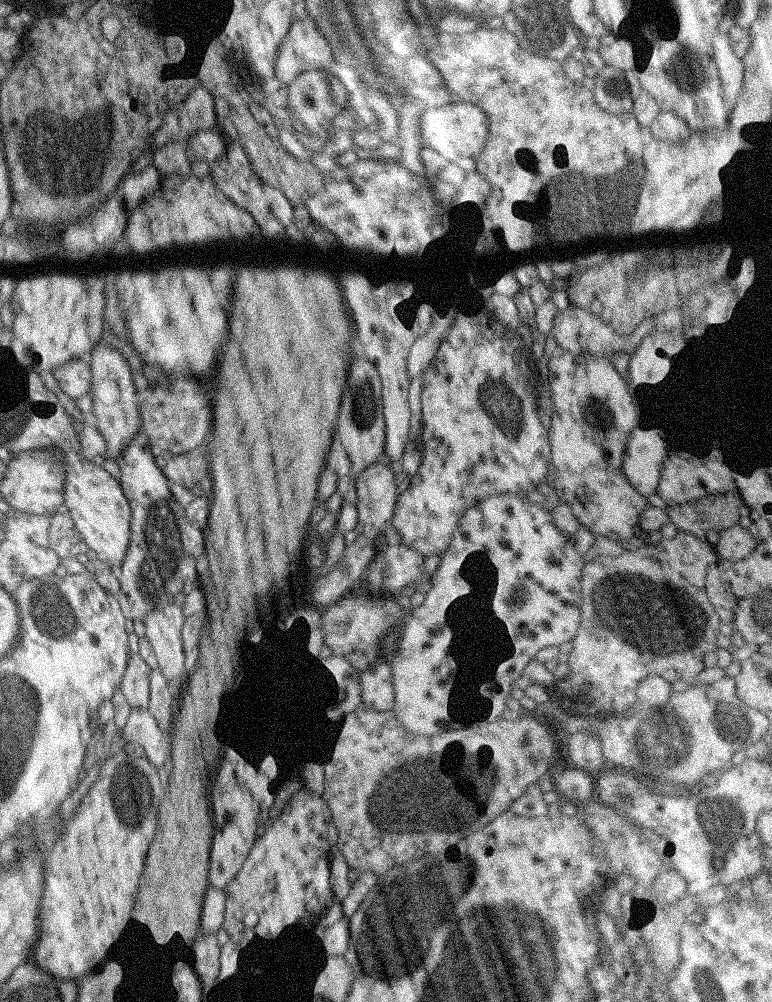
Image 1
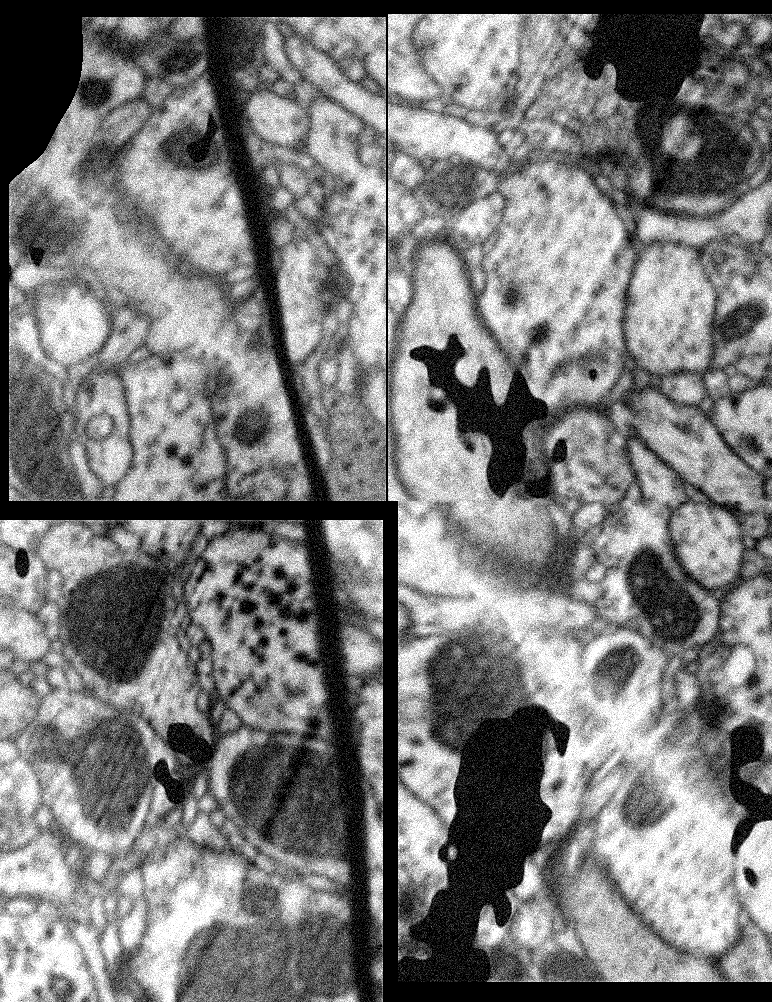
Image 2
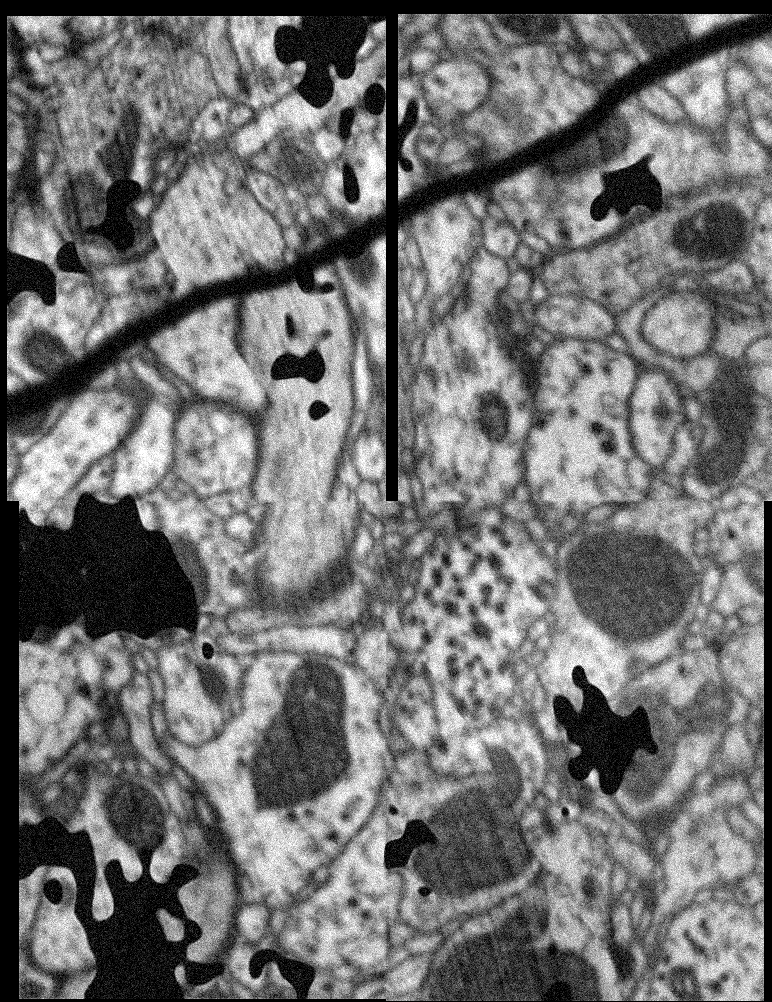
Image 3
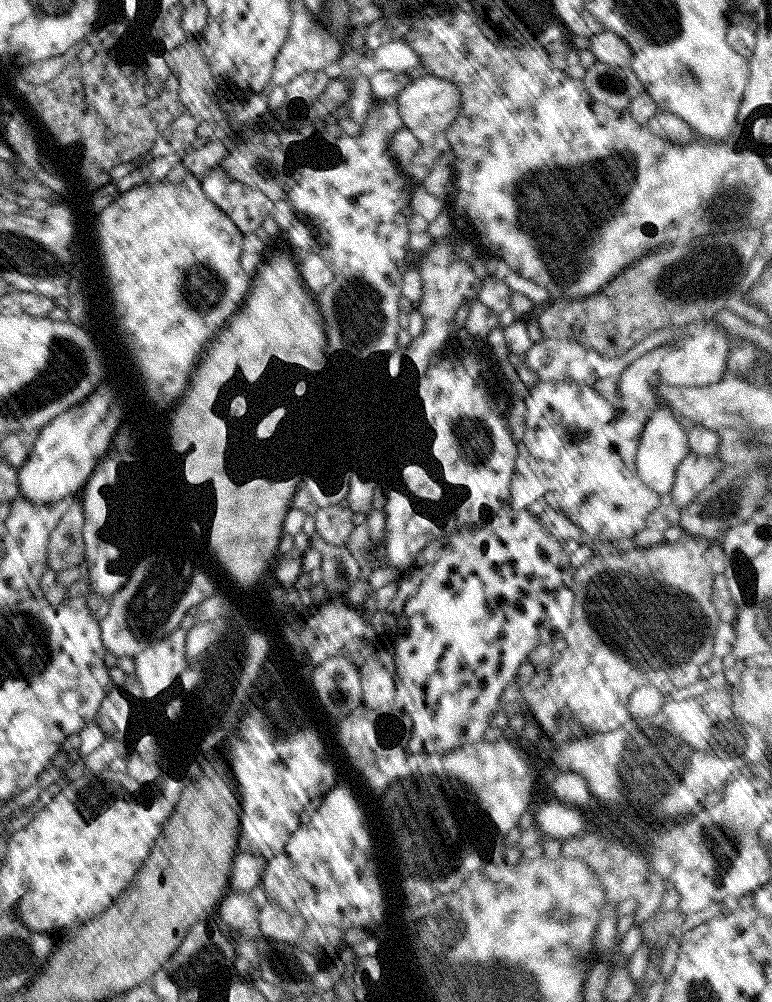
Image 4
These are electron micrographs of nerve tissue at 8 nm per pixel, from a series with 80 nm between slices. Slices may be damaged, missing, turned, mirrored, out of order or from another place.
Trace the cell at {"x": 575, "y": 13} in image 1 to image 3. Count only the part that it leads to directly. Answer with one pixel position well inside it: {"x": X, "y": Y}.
{"x": 592, "y": 31}

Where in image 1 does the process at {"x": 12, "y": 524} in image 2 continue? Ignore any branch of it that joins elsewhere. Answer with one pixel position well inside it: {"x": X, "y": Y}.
{"x": 735, "y": 543}

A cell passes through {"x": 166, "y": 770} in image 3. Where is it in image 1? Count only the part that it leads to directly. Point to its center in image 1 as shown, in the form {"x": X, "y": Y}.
{"x": 136, "y": 684}

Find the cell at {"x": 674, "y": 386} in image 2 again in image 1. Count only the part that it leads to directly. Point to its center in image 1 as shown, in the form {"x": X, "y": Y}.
{"x": 74, "y": 379}

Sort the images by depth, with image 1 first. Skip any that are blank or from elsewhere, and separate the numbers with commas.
1, 4, 3, 2

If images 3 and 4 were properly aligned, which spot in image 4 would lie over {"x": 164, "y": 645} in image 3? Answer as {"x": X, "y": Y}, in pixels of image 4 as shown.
{"x": 149, "y": 655}

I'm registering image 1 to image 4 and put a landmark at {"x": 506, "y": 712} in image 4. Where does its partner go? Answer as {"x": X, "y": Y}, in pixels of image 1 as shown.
{"x": 524, "y": 698}

